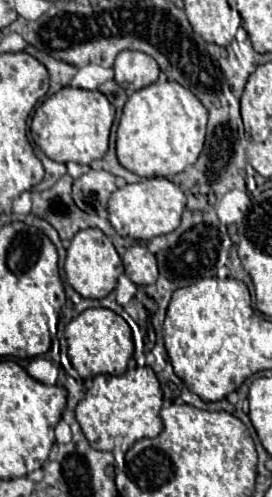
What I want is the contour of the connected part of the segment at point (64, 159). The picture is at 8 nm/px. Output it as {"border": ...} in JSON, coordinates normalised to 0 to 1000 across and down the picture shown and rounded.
{"border":[[[228,175],[213,187],[184,191],[132,223],[110,247],[110,268],[125,288],[140,292],[140,300],[213,324],[213,328],[294,328],[294,332],[331,332],[346,320],[375,320],[382,308],[397,304],[397,272],[404,272],[404,256],[419,243],[419,211],[390,199],[390,191],[375,191],[368,183],[316,183],[316,179],[279,179],[279,175]]]}

